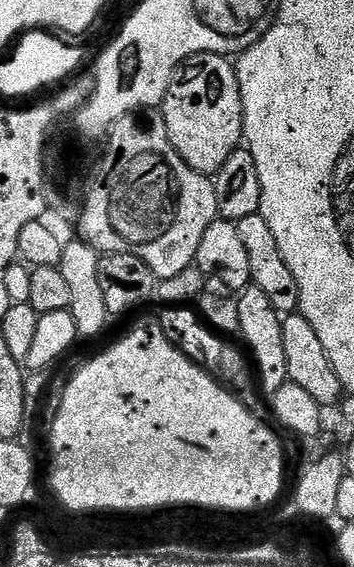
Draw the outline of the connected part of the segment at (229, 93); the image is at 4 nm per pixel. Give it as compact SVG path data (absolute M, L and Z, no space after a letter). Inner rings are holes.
M211 56L185 69L186 77L175 79L170 85L170 93L161 105L160 113L166 119L165 139L174 147L174 155L183 160L194 172L217 174L228 162L233 152L239 151L243 143L242 135L242 99L240 98L240 82L235 65L221 56Z

